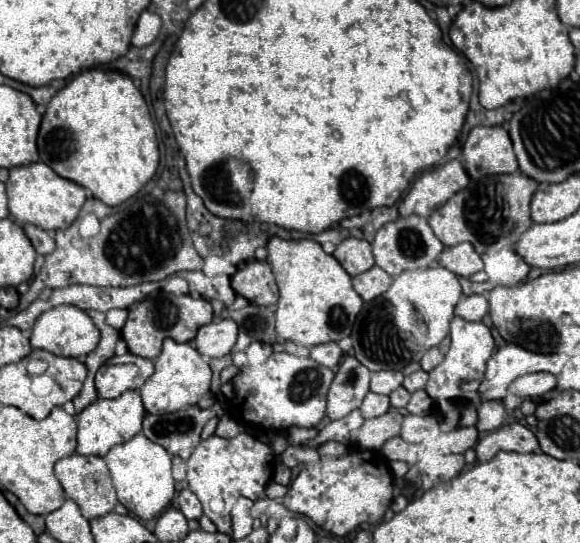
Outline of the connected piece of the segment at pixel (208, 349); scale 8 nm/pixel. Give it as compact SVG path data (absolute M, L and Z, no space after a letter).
M222 319L200 327L198 335L194 337L194 345L202 357L224 357L232 353L236 337L238 325L232 319Z

